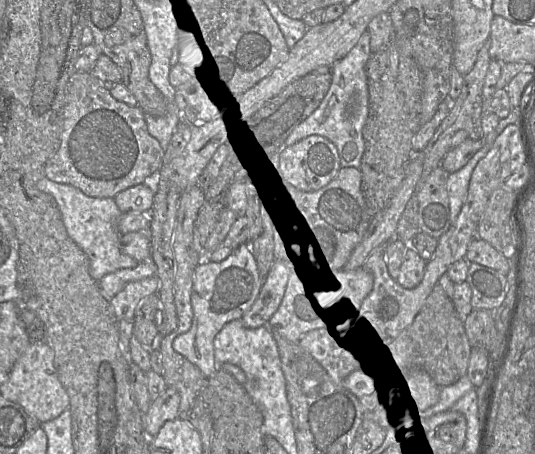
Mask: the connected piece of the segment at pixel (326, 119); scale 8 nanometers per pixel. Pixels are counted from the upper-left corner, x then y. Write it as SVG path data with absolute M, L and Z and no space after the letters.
M366 32L343 58L330 67L332 81L326 96L318 108L285 139L285 147L308 136L320 135L336 146L340 168L354 167L359 169L365 149L362 130L369 113L369 87L365 65L370 54L370 36Z

